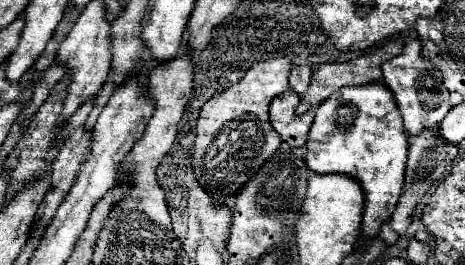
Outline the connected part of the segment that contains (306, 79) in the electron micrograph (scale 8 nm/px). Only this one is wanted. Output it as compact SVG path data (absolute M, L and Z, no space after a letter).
M294 67L290 73L290 89L304 95L310 85L310 75L312 75L310 67Z

